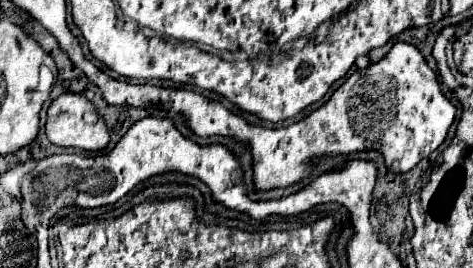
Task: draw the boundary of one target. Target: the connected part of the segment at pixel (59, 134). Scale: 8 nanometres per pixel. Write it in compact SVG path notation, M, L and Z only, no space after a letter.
M64 93L60 97L56 97L48 109L48 121L46 121L46 137L60 147L78 147L84 151L100 151L110 143L110 135L108 135L108 127L104 123L102 117L98 117L96 123L86 123L84 115L96 111L94 105L78 93Z

